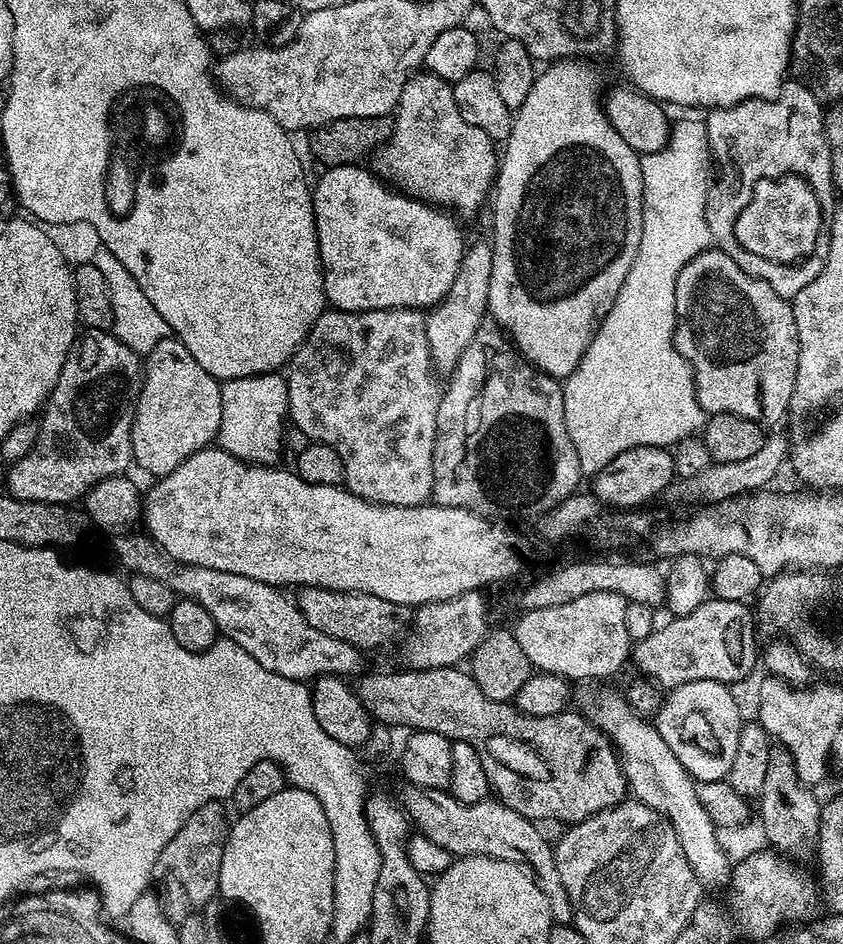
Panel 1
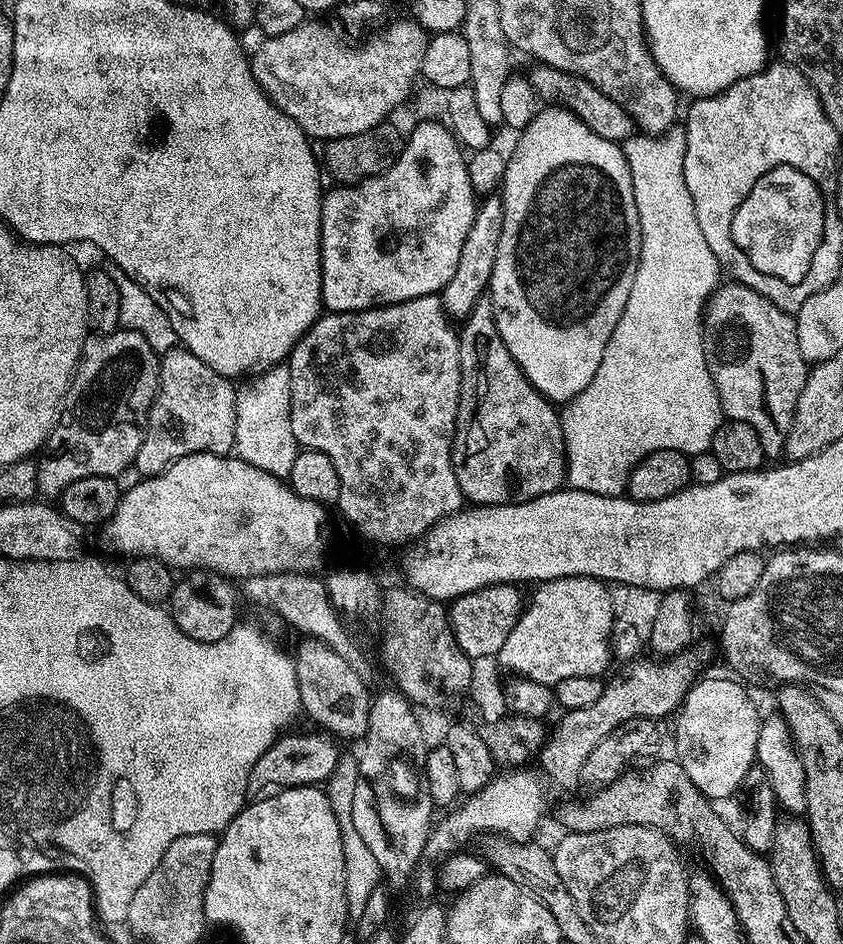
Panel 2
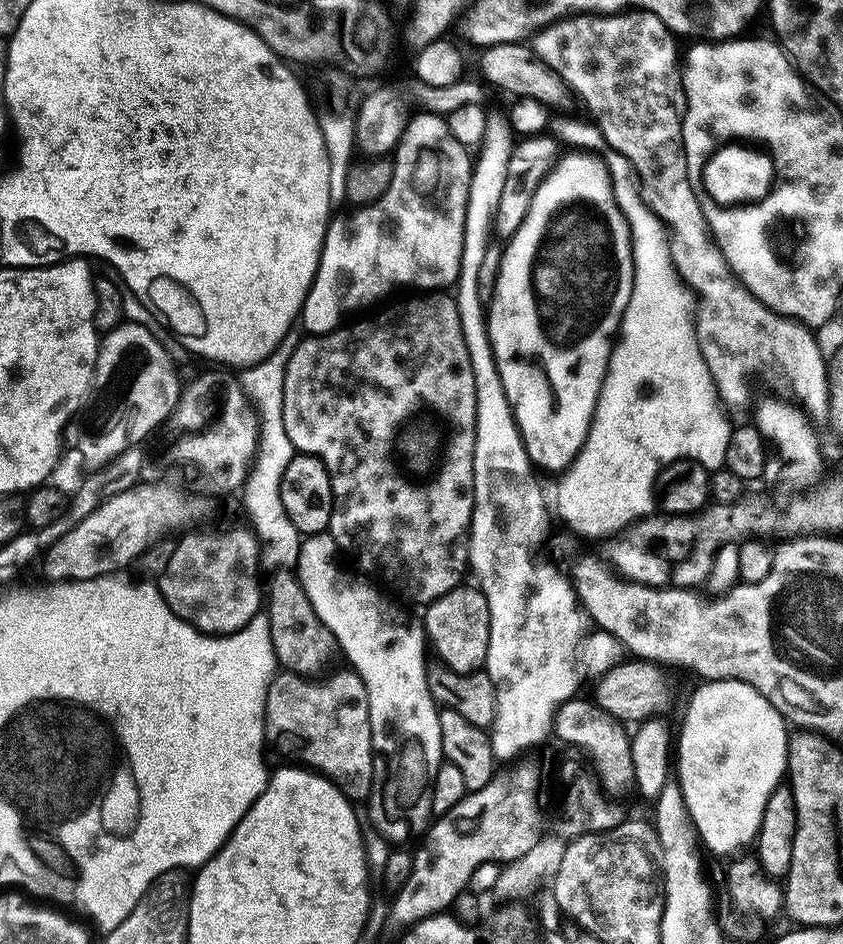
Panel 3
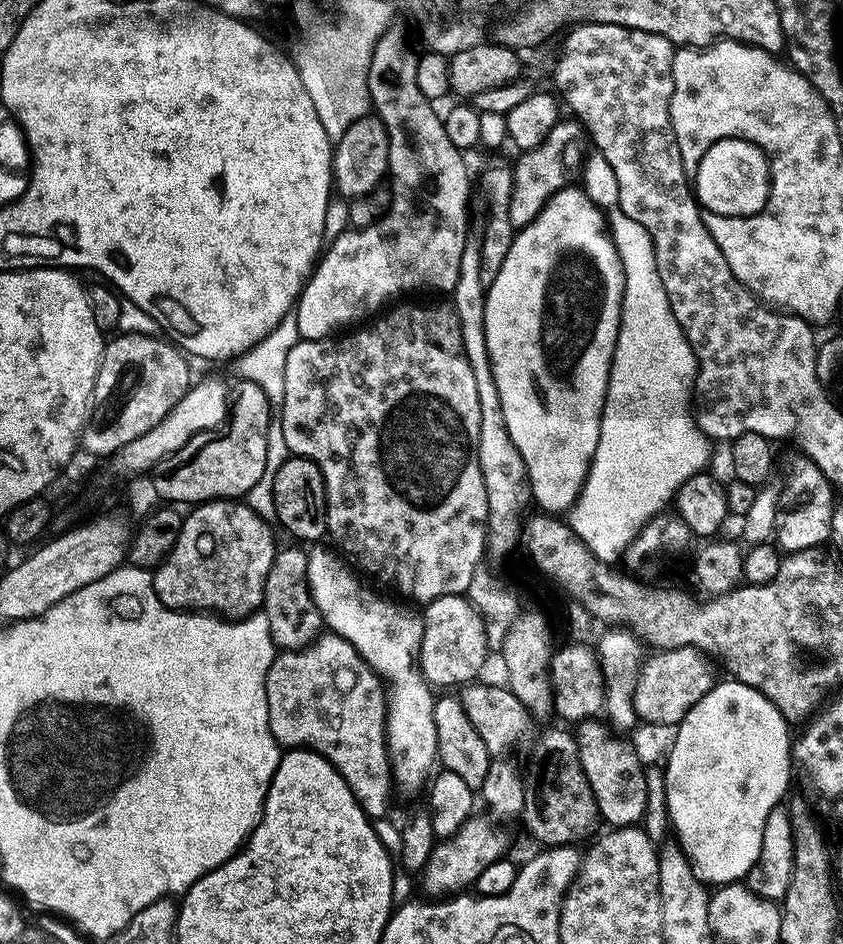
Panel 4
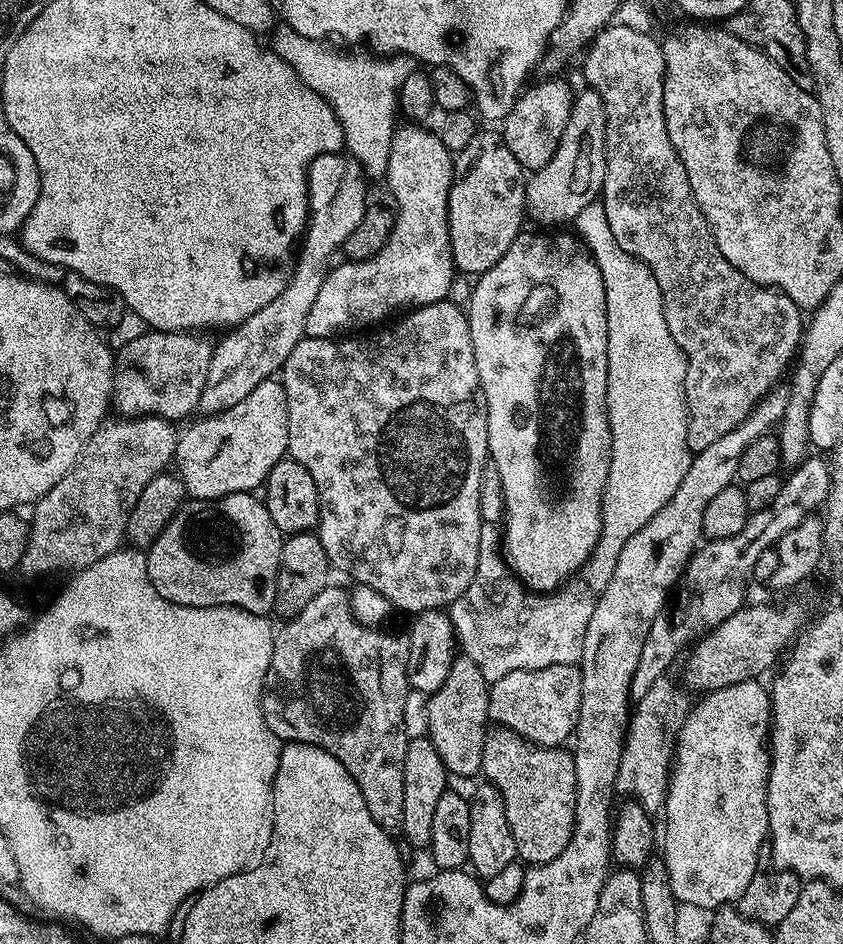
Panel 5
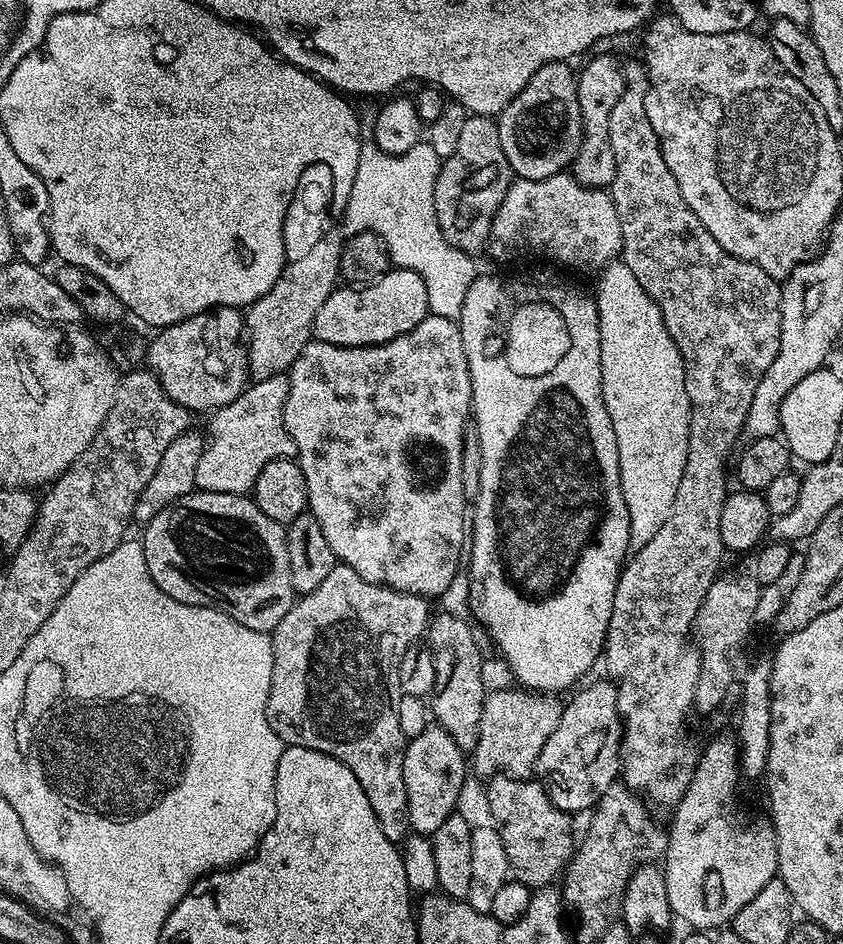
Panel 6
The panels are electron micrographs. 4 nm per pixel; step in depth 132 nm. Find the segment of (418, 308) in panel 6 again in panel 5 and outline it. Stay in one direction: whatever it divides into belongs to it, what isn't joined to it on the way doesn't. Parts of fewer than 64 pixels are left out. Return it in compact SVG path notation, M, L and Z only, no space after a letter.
M419 123L401 125L392 133L386 177L386 185L396 199L390 238L374 258L345 259L344 264L337 263L329 271L318 298L314 298L314 306L310 306L310 314L306 314L305 337L326 340L352 334L379 325L401 310L449 299L454 265L448 233L448 199L454 156L442 146L439 135L431 136Z

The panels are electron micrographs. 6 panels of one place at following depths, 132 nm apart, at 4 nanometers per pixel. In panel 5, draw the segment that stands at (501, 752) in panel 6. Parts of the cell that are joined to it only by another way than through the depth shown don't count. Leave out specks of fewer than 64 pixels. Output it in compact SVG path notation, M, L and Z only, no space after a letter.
M550 665L538 670L514 670L490 684L488 714L499 727L517 732L532 744L554 748L576 730L582 702L582 678L577 665Z

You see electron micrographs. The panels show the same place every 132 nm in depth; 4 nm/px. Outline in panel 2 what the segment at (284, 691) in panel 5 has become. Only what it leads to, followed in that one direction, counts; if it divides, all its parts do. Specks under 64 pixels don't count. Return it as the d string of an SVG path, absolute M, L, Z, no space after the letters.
M320 730L313 731L289 731L287 734L281 734L269 746L266 754L262 754L262 758L258 758L258 762L254 762L254 770L250 770L249 797L273 796L275 792L280 792L283 788L320 786L331 780L336 772L336 765L342 759L342 753L336 749L337 741L331 735Z

